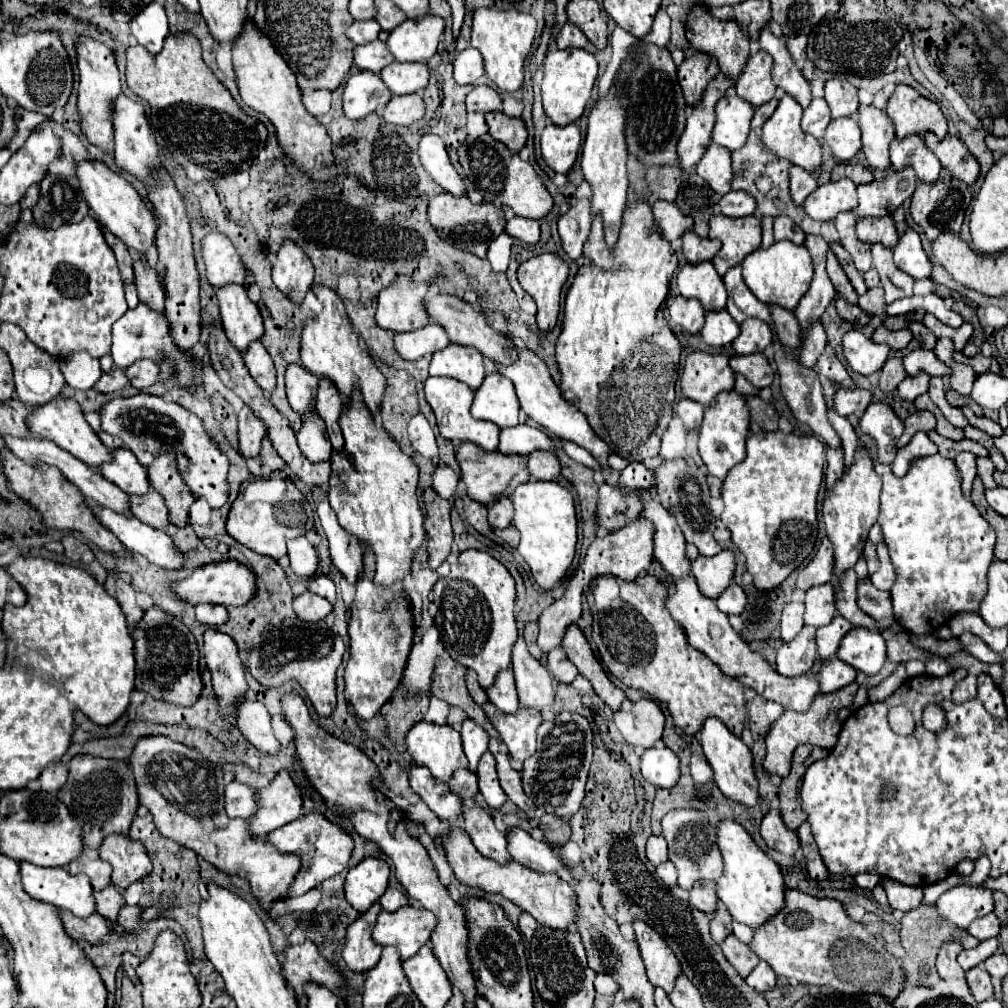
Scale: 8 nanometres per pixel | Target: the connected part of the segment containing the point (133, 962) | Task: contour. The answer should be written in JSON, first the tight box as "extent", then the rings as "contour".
{"extent":[123,953,139,985],"contour":[[[125,953],[125,955],[123,955],[123,969],[125,969],[125,973],[129,975],[129,979],[131,979],[135,985],[139,985],[139,977],[135,975],[137,965],[139,965],[139,959],[137,959],[135,955],[131,955],[131,953]]]}

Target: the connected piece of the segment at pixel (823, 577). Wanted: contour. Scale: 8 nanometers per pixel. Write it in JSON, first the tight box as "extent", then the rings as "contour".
{"extent":[797,539,833,591],"contour":[[[823,539],[813,561],[799,573],[797,589],[807,591],[813,585],[829,583],[831,581],[831,569],[833,569],[833,549],[831,549],[829,539]]]}

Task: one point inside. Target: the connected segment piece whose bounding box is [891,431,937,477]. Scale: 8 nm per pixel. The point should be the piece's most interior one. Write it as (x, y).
(920, 446)

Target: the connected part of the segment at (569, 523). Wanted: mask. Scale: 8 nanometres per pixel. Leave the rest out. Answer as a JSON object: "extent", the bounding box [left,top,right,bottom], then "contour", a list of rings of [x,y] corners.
{"extent":[511,481,577,589],"contour":[[[527,481],[517,485],[511,495],[515,515],[513,525],[521,533],[521,543],[517,551],[529,563],[531,573],[539,587],[553,589],[567,573],[575,557],[577,545],[577,519],[575,503],[571,493],[553,481]]]}

